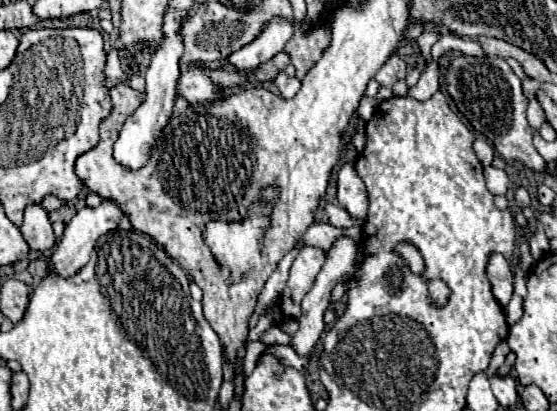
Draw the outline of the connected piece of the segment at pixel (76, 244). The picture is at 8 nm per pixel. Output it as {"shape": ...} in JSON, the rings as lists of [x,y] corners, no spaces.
{"shape":[[[101,200],[101,204],[95,206],[95,208],[83,206],[73,216],[73,220],[65,226],[65,234],[63,234],[61,242],[57,244],[57,248],[51,254],[49,268],[51,268],[51,264],[55,264],[55,272],[63,272],[63,276],[71,276],[71,272],[77,272],[79,268],[83,268],[83,264],[87,264],[87,260],[91,256],[91,248],[95,248],[99,236],[107,234],[109,230],[115,230],[123,216],[125,216],[123,210],[113,200]]]}

